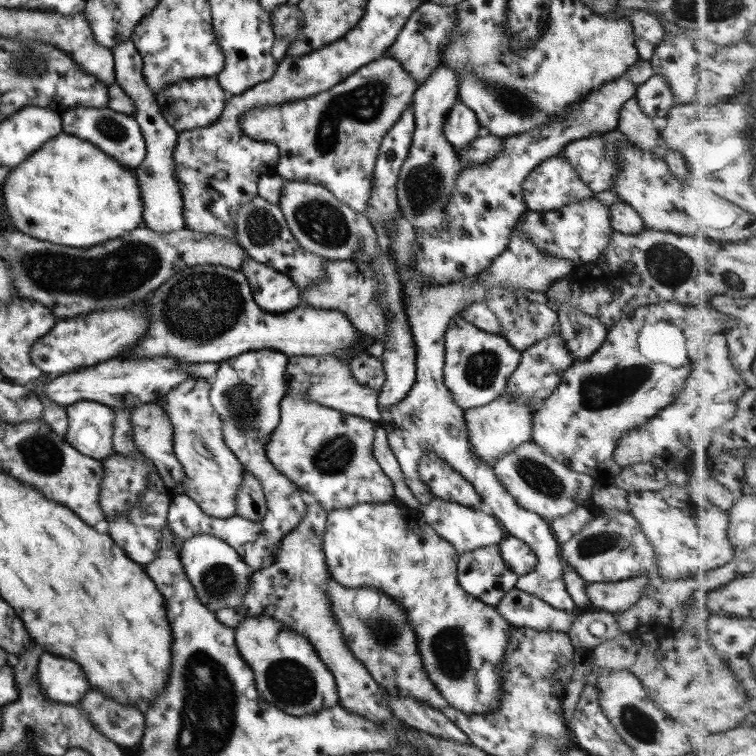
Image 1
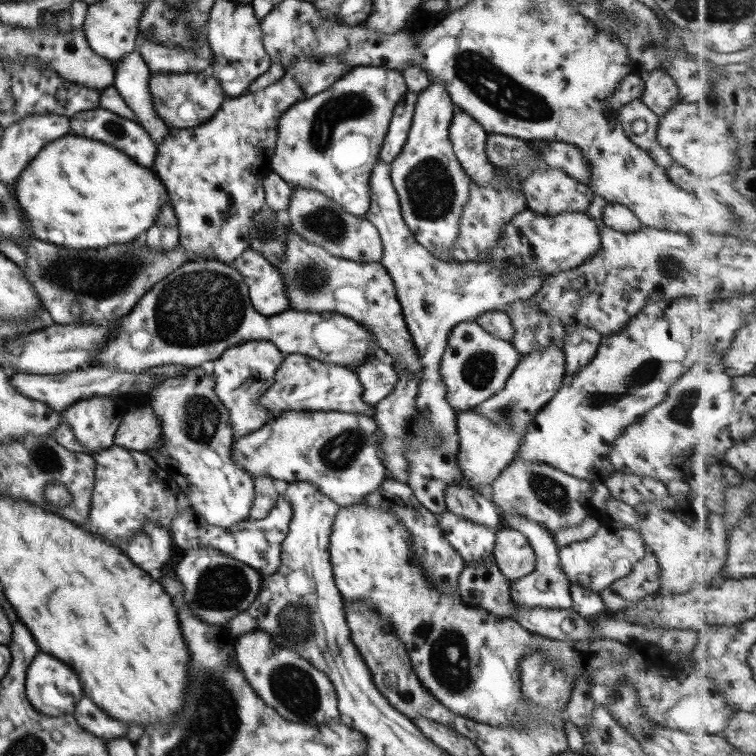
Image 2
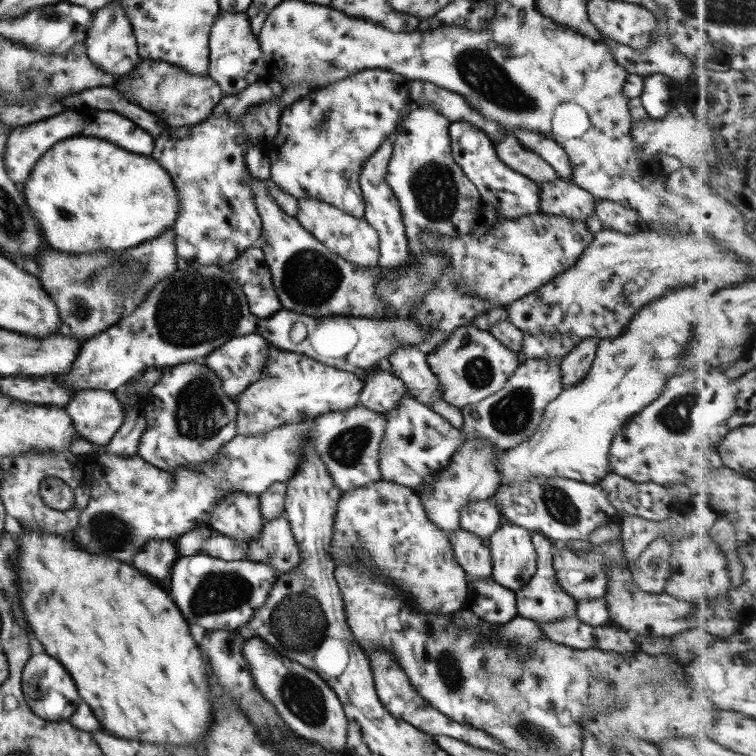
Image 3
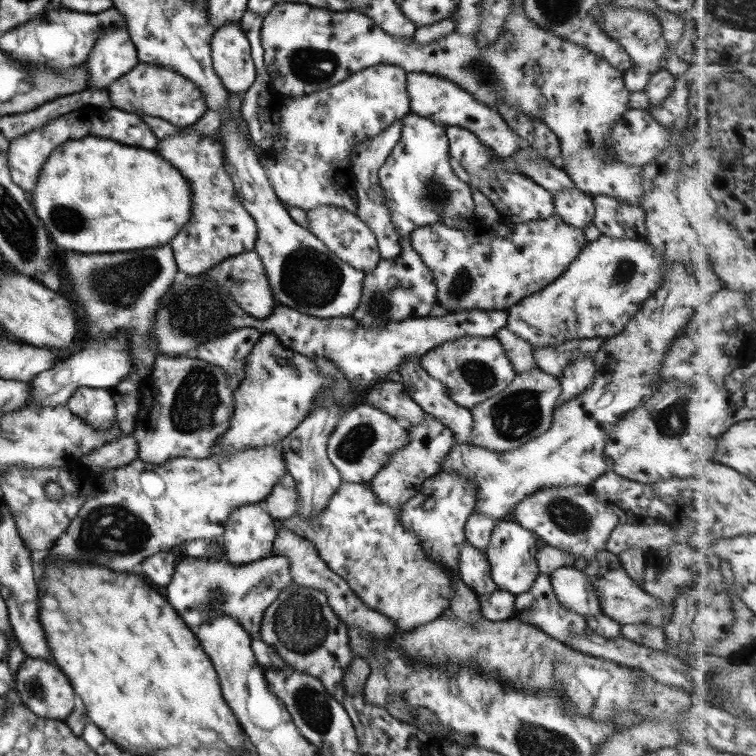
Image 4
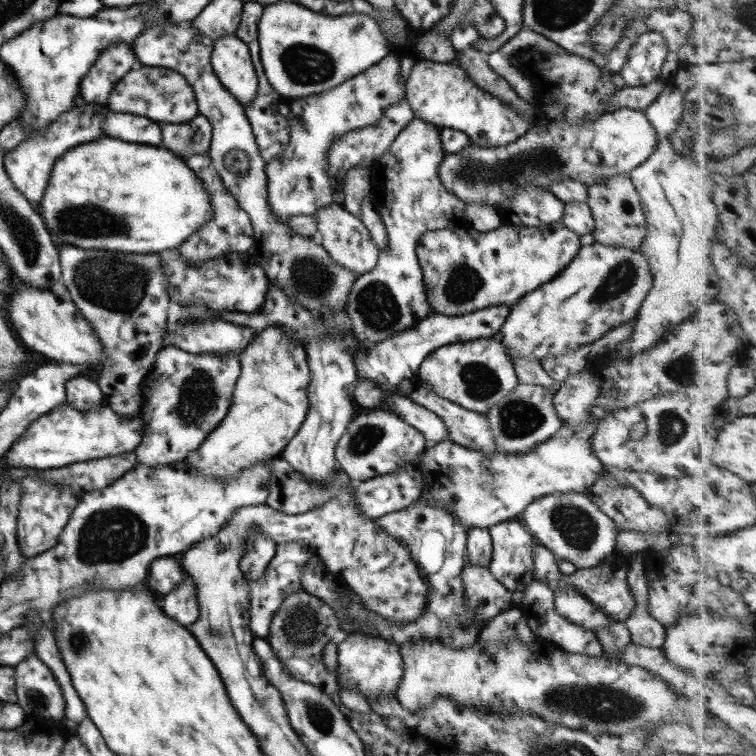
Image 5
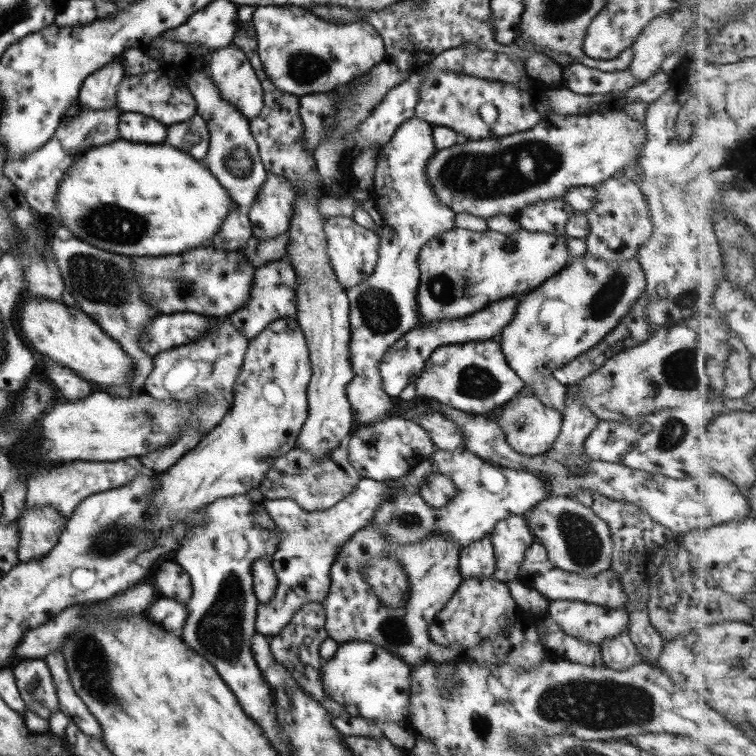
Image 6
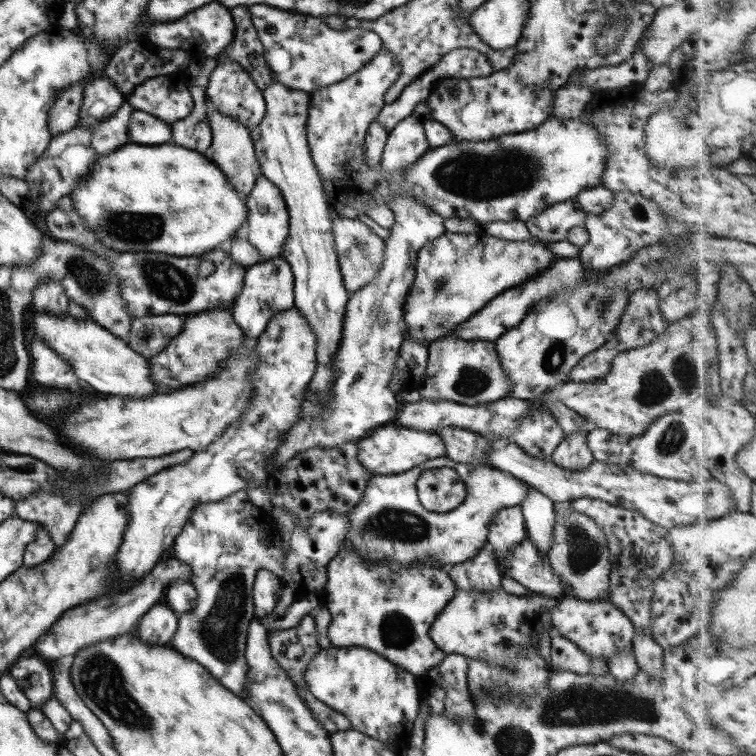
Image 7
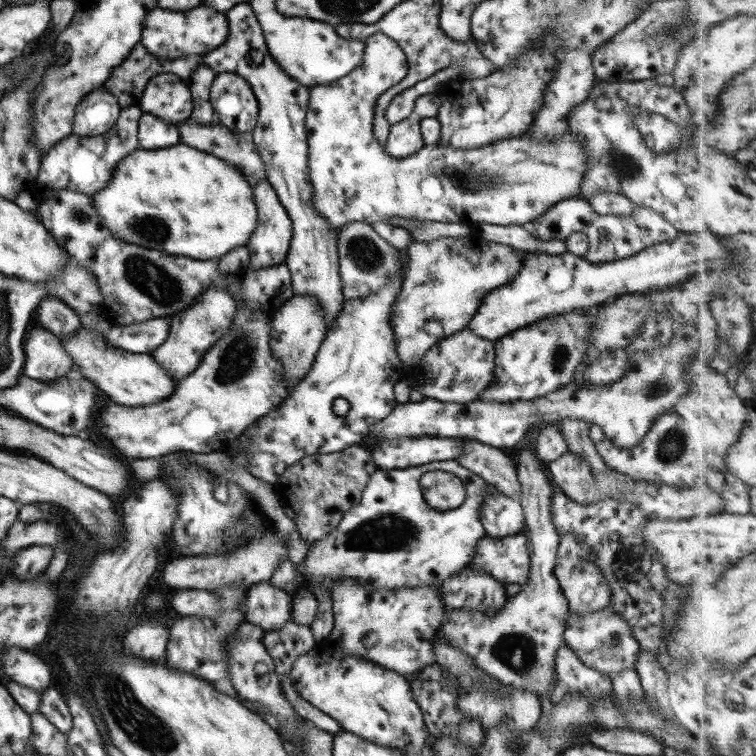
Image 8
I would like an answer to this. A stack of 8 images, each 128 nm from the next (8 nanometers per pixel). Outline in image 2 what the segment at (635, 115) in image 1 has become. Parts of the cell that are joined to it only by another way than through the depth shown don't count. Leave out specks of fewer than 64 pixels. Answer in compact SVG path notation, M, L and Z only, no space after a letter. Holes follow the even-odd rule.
M639 99L627 102L618 108L618 122L622 132L635 146L647 151L655 164L664 169L673 163L669 153L657 144L656 131L659 117Z

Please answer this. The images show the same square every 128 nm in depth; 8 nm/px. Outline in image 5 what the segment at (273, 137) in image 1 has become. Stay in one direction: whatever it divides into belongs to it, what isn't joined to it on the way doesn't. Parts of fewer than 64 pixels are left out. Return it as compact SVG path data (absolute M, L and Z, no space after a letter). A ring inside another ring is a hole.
M394 54L384 56L379 62L372 64L369 68L359 74L348 78L331 87L329 90L318 92L305 97L297 97L289 103L289 141L283 147L283 153L279 157L271 159L265 163L267 205L271 207L273 217L277 215L281 221L293 215L312 215L314 212L325 205L333 204L333 188L327 179L325 170L327 169L327 150L333 140L337 140L343 134L350 131L359 131L365 126L377 125L383 116L385 108L391 104L399 102L404 96L404 82L399 79L400 58Z

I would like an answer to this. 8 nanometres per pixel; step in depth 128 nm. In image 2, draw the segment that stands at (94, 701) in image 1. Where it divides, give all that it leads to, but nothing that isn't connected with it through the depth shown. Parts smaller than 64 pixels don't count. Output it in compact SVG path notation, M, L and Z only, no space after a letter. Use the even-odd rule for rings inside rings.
M81 696L75 703L72 715L83 730L104 740L123 738L133 728L133 724L121 723L105 714L91 699Z

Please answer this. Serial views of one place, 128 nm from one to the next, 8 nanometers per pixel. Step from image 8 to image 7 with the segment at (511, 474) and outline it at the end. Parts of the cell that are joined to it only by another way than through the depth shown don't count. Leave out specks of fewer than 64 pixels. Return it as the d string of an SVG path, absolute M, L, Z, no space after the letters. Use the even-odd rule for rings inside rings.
M443 427L434 433L441 438L445 446L446 458L461 464L490 466L486 462L489 444L483 436L457 427Z

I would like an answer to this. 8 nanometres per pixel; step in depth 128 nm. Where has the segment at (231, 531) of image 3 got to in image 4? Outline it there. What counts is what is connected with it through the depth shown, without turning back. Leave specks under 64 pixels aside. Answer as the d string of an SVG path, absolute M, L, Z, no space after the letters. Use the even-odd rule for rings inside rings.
M251 503L231 511L219 541L227 561L243 566L269 556L273 537L272 518L258 503Z

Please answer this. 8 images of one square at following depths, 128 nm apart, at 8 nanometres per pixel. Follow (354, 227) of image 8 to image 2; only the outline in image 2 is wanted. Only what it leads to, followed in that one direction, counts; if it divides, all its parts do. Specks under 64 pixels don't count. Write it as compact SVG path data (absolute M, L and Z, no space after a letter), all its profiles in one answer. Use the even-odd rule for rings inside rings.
M293 187L287 203L290 228L303 240L321 246L331 256L345 260L368 263L378 262L381 258L382 244L377 229L365 217L345 212L343 207L331 201L319 191Z

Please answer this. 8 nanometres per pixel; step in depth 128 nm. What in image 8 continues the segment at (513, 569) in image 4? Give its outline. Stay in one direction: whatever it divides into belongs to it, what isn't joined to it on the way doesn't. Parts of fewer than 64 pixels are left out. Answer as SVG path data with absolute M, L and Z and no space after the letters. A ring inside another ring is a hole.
M491 494L479 508L479 521L491 538L505 538L523 531L523 508L517 498Z

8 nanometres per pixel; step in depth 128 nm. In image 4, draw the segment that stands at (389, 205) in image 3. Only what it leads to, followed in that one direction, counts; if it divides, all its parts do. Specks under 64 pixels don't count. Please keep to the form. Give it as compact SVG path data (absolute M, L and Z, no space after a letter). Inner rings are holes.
M400 120L393 122L392 126L389 126L385 131L382 131L373 138L367 138L363 140L361 144L357 144L351 152L351 176L355 179L356 193L357 193L357 210L356 214L361 221L371 229L373 235L375 235L376 245L378 253L382 261L395 258L399 254L399 239L397 239L397 233L393 230L393 223L391 223L391 217L387 213L387 205L385 205L385 195L383 195L383 189L379 186L377 170L379 166L385 162L385 159L389 156L391 149L397 144L400 135Z

